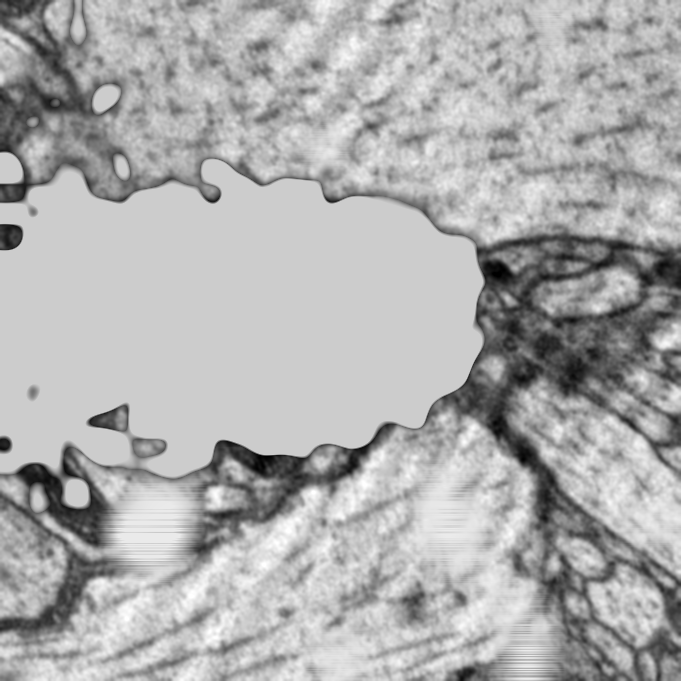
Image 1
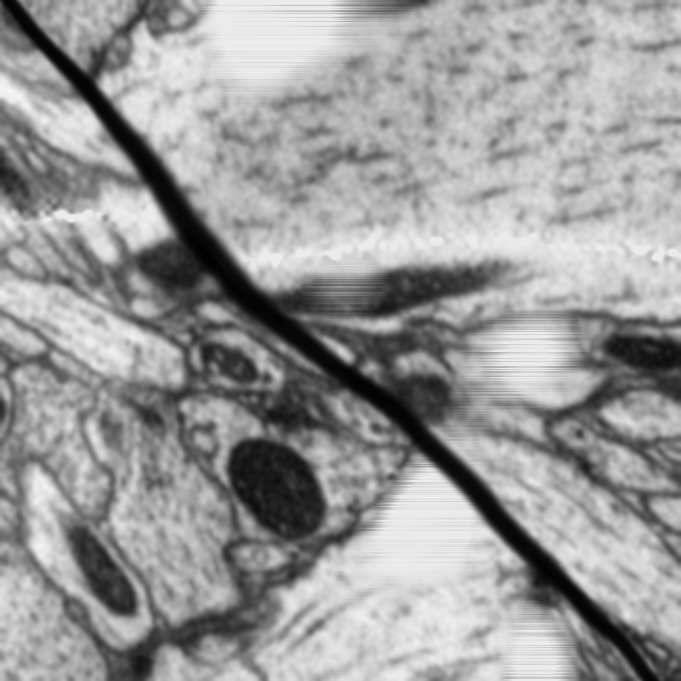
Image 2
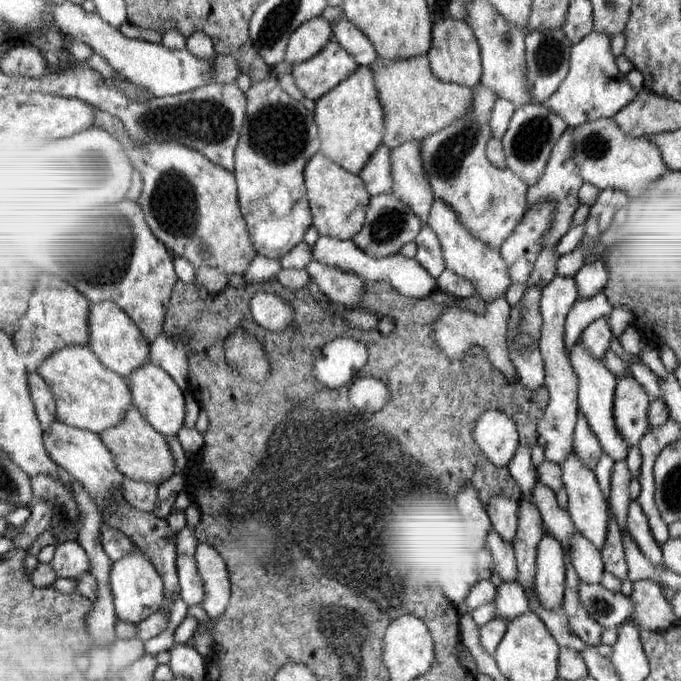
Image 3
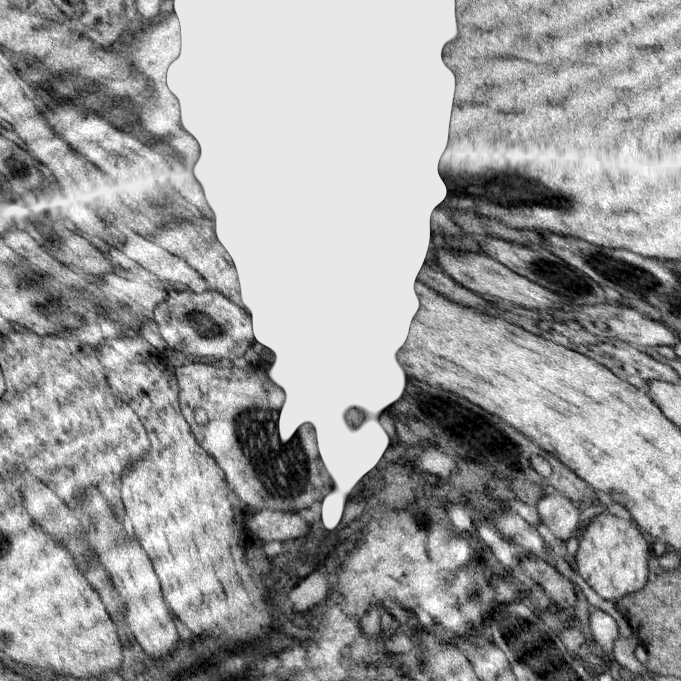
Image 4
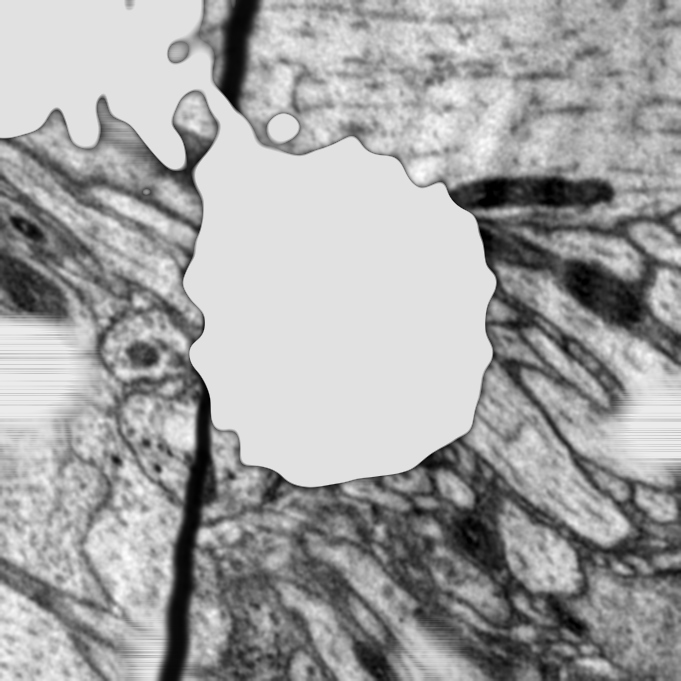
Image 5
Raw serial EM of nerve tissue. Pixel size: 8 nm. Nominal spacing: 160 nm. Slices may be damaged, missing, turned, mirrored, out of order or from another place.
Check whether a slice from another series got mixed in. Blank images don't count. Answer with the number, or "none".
3

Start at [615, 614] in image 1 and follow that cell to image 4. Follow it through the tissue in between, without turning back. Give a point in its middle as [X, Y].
[617, 562]

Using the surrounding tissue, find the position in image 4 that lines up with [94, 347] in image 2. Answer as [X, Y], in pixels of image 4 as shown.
[63, 303]

